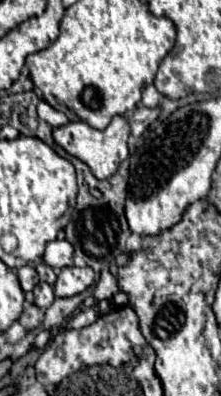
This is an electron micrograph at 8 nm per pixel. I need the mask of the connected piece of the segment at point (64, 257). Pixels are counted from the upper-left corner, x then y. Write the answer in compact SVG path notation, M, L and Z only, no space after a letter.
M53 240L47 244L43 260L55 270L73 266L73 246L67 240Z

